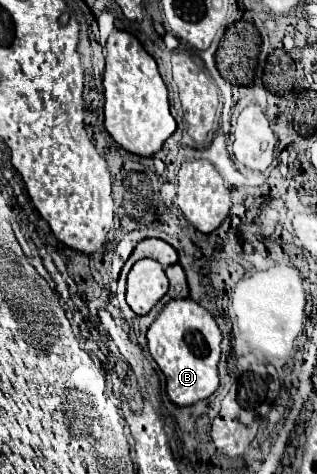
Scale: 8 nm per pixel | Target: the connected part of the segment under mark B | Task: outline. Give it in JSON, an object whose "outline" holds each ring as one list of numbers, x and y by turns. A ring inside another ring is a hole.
{"outline":[[191,298,167,302,151,324,147,332,147,342,153,360,167,378,167,394,177,406,191,406,199,400,209,398,217,390,221,330,203,306,199,306]]}

